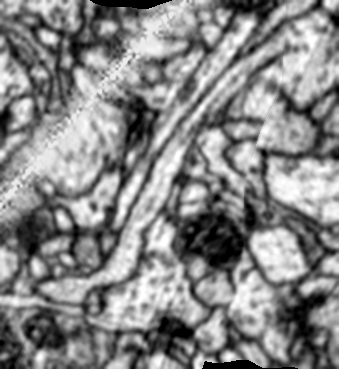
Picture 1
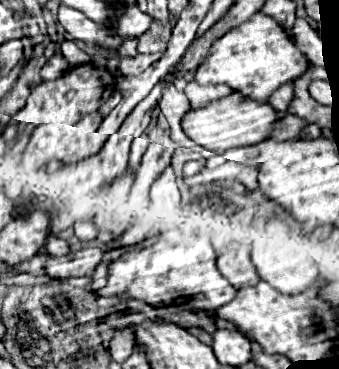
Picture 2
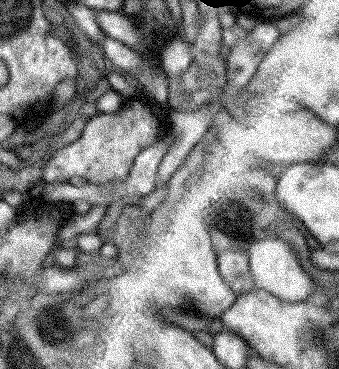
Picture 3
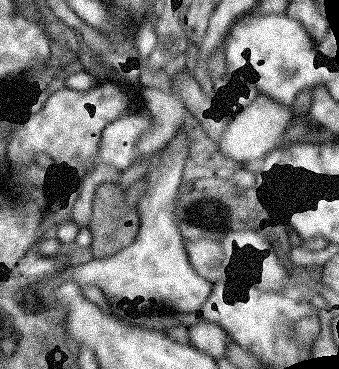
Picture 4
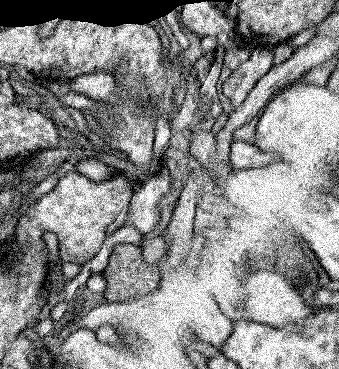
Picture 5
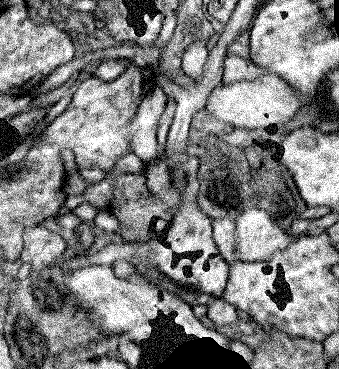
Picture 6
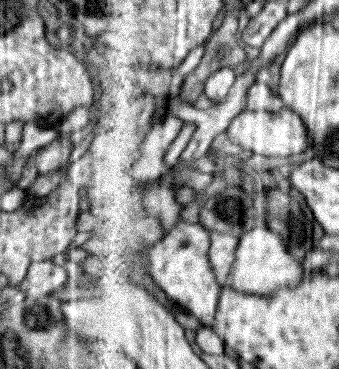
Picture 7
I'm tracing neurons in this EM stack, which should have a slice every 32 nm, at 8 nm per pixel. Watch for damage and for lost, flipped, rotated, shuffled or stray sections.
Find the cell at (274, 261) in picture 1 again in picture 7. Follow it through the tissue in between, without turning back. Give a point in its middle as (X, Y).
(259, 260)

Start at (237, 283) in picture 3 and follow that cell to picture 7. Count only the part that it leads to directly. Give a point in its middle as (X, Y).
(222, 248)

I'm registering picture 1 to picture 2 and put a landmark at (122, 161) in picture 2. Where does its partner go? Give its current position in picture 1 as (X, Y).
(110, 211)

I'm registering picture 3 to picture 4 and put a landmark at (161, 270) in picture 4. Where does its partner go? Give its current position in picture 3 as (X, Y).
(193, 272)

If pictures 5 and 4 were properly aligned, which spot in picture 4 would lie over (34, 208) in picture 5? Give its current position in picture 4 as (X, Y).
(23, 132)

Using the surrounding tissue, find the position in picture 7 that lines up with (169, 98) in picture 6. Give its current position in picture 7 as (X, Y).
(186, 122)

